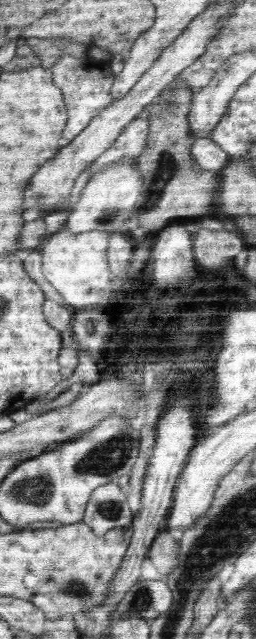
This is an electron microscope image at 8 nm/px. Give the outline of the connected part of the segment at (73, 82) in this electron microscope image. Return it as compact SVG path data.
M86 55L85 58L73 58L64 56L56 61L52 68L53 83L61 90L66 108L66 125L63 138L66 142L71 142L86 127L89 122L99 116L111 102L111 88L114 84L115 76L112 74L110 59L95 59Z

